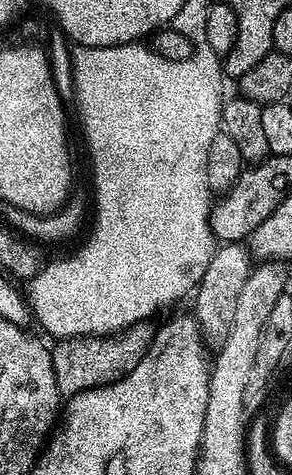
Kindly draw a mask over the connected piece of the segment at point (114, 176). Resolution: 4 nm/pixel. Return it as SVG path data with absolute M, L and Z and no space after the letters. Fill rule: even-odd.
M142 42L121 44L120 46L78 46L71 51L71 74L74 77L73 99L78 102L78 112L82 115L82 132L86 135L86 144L90 147L90 160L94 163L94 202L92 198L92 216L98 221L86 240L86 245L75 256L66 256L63 260L47 263L40 274L28 281L28 303L32 309L33 319L55 341L76 338L77 336L113 336L116 332L124 332L136 324L145 324L157 314L161 308L174 304L191 295L197 289L200 278L204 278L204 270L208 270L208 262L212 262L216 241L210 230L210 209L212 193L208 186L208 146L212 146L212 138L220 135L222 123L222 80L224 81L223 61L211 48L203 47L195 50L192 58L184 62L172 62L168 58L160 58L153 48Z

